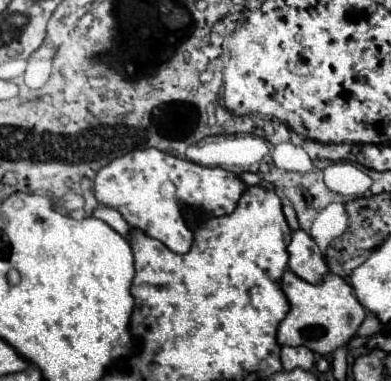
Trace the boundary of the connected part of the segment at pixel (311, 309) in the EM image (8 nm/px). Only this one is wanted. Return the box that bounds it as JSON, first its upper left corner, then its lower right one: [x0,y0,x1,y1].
[276,270,366,356]

